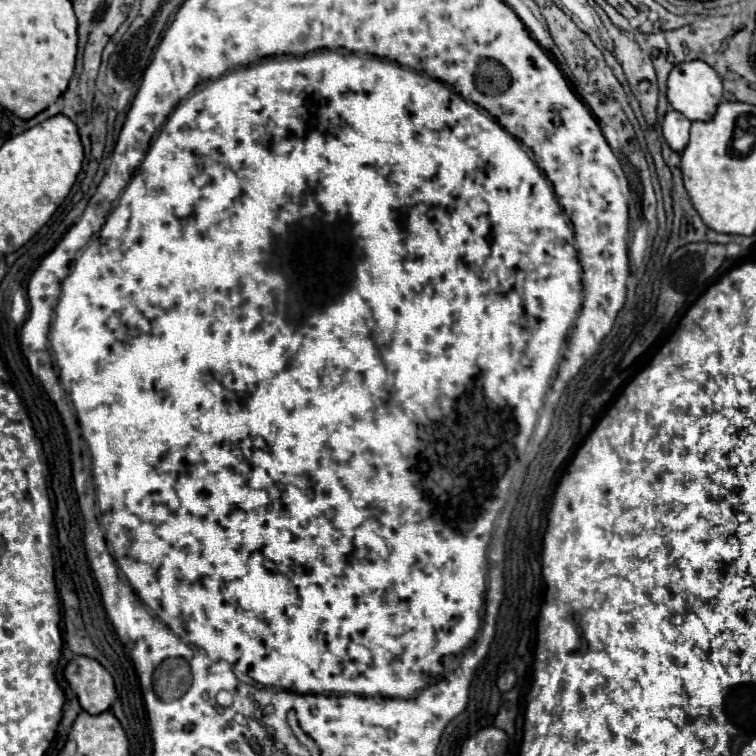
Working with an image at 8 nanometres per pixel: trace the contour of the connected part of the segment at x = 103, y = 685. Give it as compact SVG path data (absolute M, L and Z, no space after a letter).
M75 656L65 666L63 676L77 694L81 708L89 714L101 714L109 710L117 696L113 676L93 658Z

